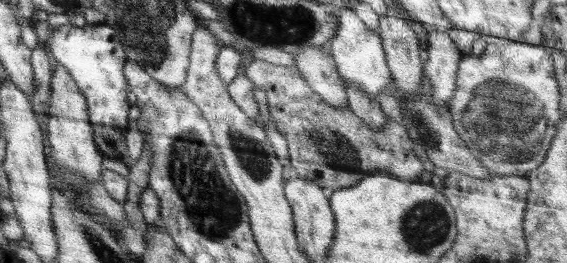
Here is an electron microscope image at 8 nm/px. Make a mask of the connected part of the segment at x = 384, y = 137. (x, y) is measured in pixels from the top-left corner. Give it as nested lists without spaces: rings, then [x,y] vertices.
[[[261,59],[253,60],[246,69],[246,77],[265,92],[269,106],[270,118],[277,130],[285,137],[288,146],[289,162],[301,178],[317,183],[328,197],[336,190],[357,184],[362,178],[377,171],[387,172],[398,179],[406,181],[419,180],[424,170],[423,162],[413,153],[413,142],[405,126],[389,117],[382,131],[369,128],[349,107],[329,106],[317,93],[313,92],[295,65],[275,65]]]

